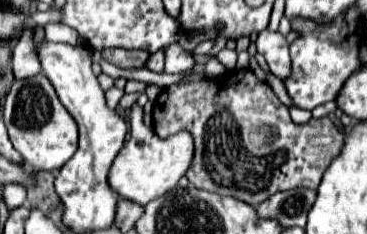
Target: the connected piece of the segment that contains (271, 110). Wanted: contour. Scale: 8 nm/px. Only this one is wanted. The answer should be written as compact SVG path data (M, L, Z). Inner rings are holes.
M234 69L214 79L192 81L186 85L172 85L166 89L166 101L154 103L154 131L160 137L168 137L178 133L180 129L188 129L194 137L196 153L194 161L186 173L188 181L206 191L214 191L220 195L230 195L250 205L258 205L266 201L270 195L296 187L318 189L318 179L332 163L332 159L340 153L344 143L344 133L328 119L310 119L306 125L296 125L290 119L290 111L280 99L274 95L268 83L262 83L250 69Z

